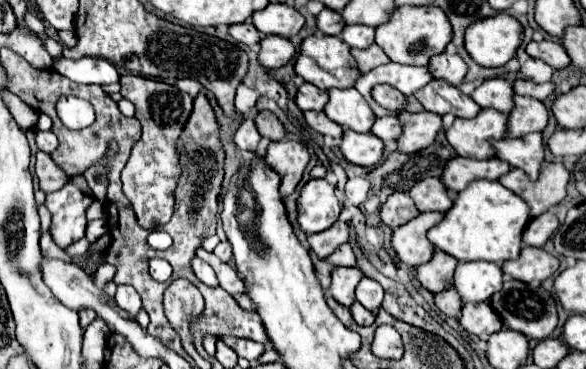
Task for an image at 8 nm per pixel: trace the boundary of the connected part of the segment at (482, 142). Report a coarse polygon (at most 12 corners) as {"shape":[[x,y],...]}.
{"shape":[[484,108],[456,118],[446,138],[458,156],[496,156],[508,116]]}

